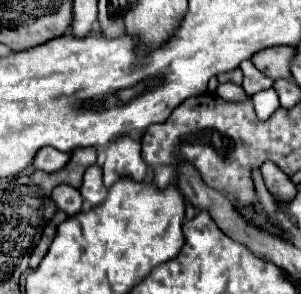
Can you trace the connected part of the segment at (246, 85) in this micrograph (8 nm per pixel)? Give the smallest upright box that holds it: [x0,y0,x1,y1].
[239,60,275,96]

